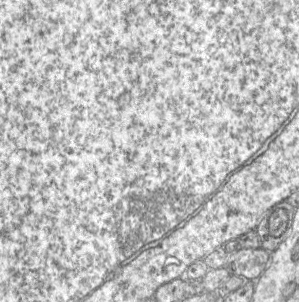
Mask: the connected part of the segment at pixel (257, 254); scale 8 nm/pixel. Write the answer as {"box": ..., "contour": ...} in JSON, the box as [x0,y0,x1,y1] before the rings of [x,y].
{"box":[225,247,271,281],"contour":[[[261,247],[239,249],[229,254],[225,267],[232,275],[241,276],[247,281],[256,281],[268,267],[271,253]]]}

